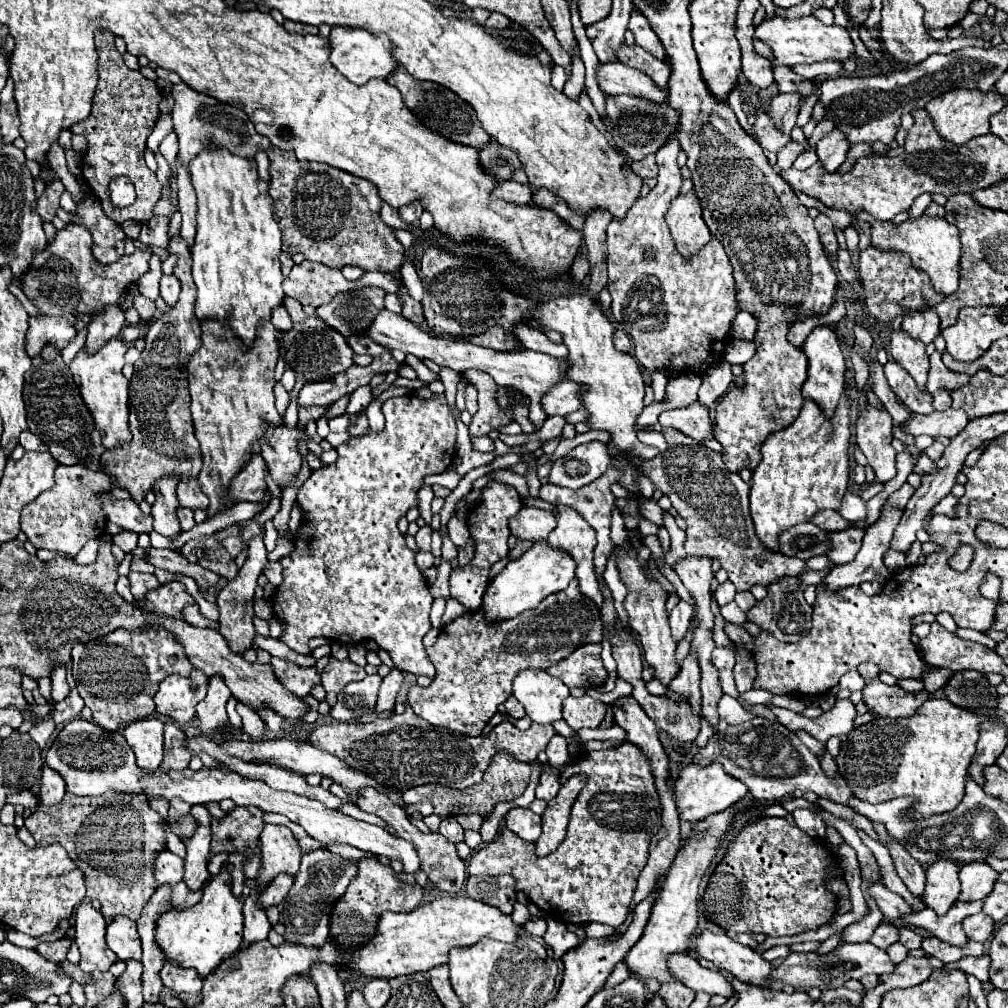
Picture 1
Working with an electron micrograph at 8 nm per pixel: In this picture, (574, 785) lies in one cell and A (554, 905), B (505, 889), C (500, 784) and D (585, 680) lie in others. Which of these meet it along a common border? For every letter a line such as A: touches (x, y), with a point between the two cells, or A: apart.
A: touches (568, 818)
B: apart
C: apart
D: apart

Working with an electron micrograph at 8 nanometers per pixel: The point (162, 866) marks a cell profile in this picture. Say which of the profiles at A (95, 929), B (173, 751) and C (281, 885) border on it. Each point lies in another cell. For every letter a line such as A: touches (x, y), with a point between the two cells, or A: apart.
A: apart
B: apart
C: apart

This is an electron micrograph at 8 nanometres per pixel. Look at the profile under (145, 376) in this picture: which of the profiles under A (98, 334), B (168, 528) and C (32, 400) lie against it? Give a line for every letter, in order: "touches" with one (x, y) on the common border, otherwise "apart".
A: apart
B: touches (176, 486)
C: touches (101, 461)

